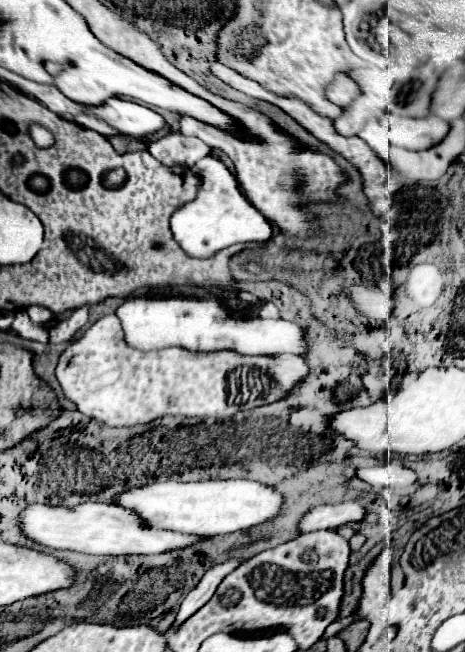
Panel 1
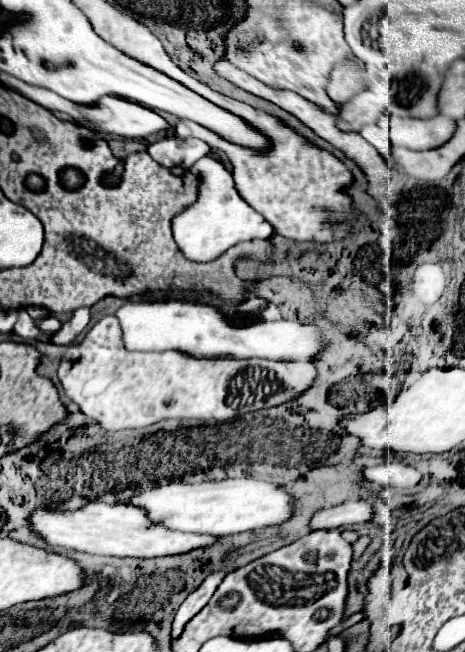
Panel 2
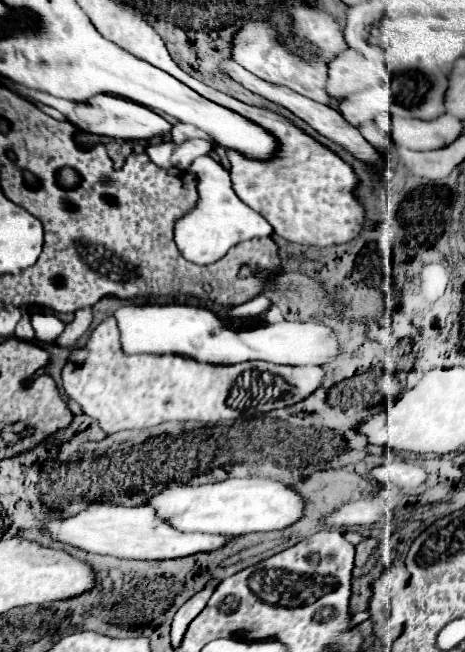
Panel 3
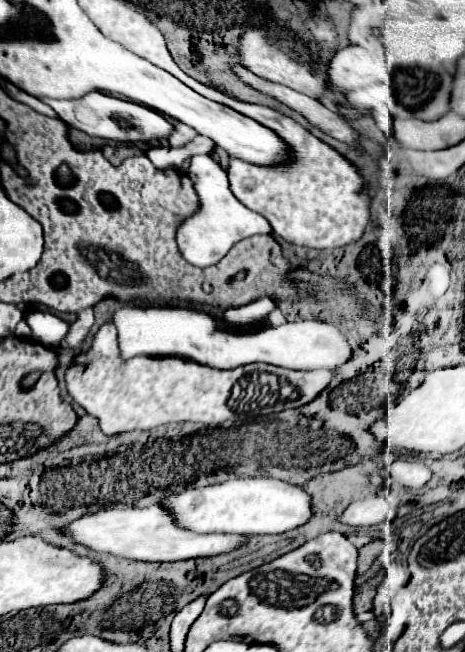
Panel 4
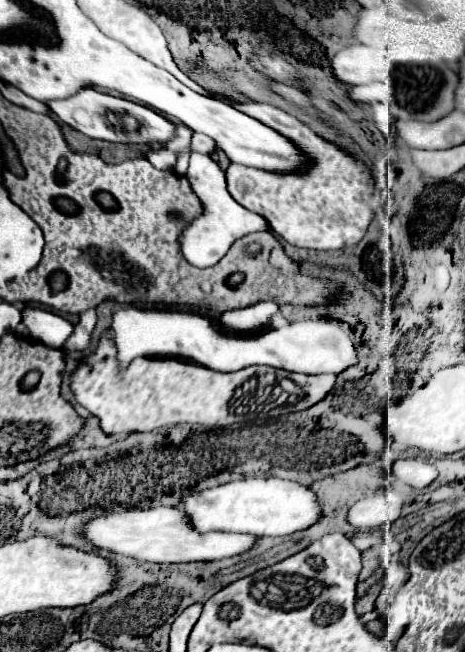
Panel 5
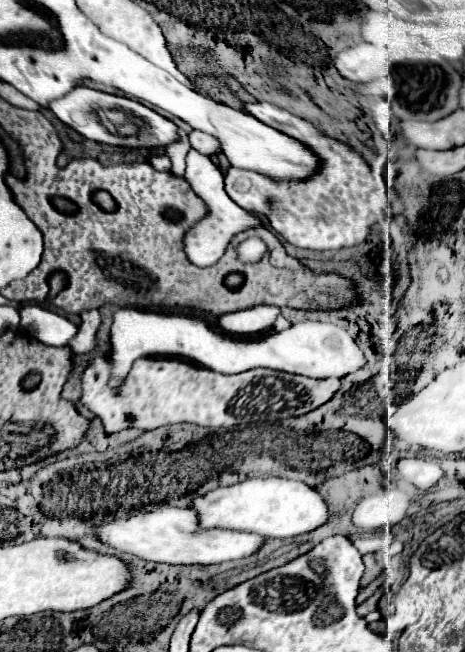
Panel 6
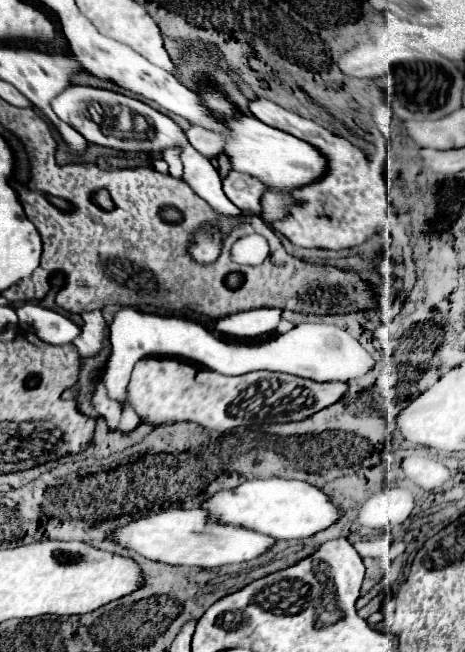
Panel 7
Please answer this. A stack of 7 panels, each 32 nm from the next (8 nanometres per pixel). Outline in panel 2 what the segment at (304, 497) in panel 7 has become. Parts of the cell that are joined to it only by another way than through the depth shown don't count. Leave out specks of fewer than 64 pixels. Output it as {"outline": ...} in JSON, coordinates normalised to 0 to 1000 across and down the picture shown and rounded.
{"outline":[[[490,733],[473,739],[391,742],[361,739],[327,752],[284,761],[280,770],[318,779],[327,798],[387,816],[426,816],[456,822],[495,822],[512,816],[542,816],[602,807],[632,788],[632,761],[606,745],[555,733]]]}

